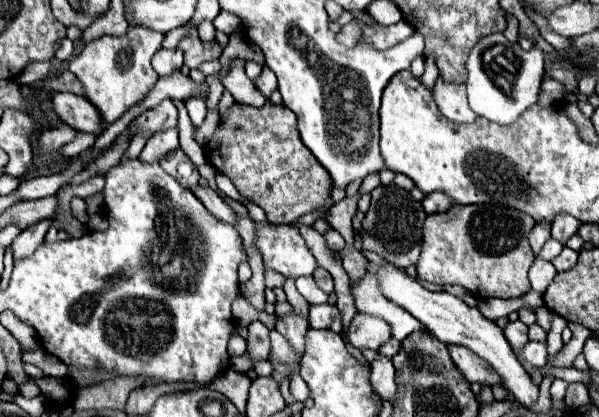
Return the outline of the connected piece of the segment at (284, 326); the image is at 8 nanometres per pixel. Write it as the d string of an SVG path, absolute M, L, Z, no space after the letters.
M291 310L289 314L277 316L275 330L281 332L287 340L291 340L291 344L295 344L295 348L299 348L299 354L303 354L303 350L305 350L305 334L309 330L309 320L303 314Z

